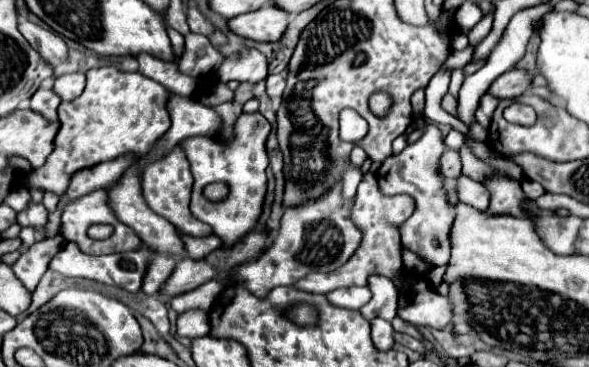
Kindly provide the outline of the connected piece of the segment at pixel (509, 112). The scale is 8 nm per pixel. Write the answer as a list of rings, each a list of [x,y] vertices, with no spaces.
[[[527,104],[509,106],[509,108],[505,108],[503,114],[505,114],[505,120],[509,120],[513,124],[533,124],[535,118],[537,118],[535,110],[531,106],[527,106]]]

